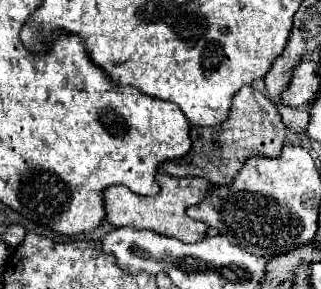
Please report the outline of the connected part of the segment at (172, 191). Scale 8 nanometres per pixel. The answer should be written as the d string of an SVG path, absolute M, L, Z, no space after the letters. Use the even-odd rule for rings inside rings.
M156 175L156 181L160 185L160 193L154 197L142 197L132 193L124 185L112 185L102 191L106 221L112 227L132 227L132 229L150 229L154 233L176 237L184 243L196 243L204 239L204 233L208 225L198 223L186 215L186 207L202 201L206 191L212 187L212 183L204 177L172 177L172 175Z

